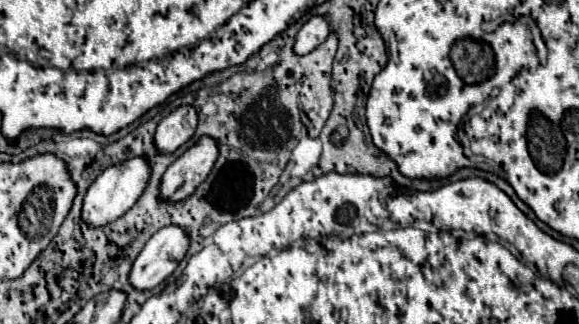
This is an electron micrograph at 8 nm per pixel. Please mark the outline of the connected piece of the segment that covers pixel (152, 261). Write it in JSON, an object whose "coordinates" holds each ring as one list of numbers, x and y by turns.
{"coordinates":[[180,226,160,228,146,242,146,246,142,248,132,266,130,272,132,286,138,290,156,288,176,270,180,260,186,256,188,246,190,238,186,230,182,230]]}

